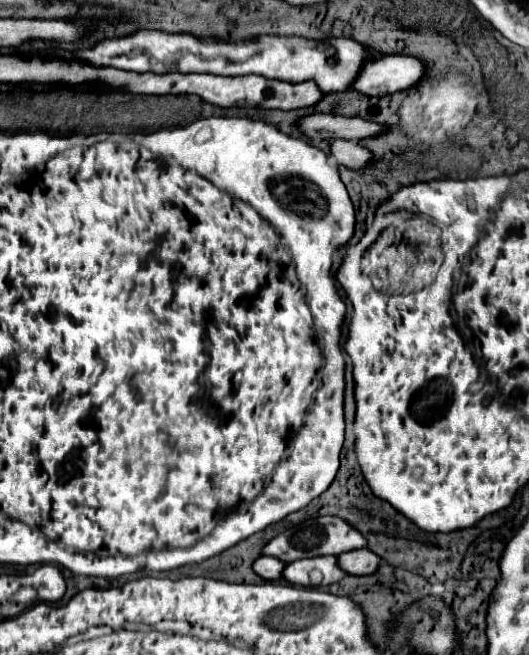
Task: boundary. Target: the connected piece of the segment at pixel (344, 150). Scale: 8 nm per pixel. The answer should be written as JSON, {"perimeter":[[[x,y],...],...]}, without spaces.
{"perimeter":[[[329,140],[331,142],[331,154],[335,156],[339,166],[345,166],[349,170],[361,170],[373,160],[373,152],[361,146],[359,142],[351,140]]]}

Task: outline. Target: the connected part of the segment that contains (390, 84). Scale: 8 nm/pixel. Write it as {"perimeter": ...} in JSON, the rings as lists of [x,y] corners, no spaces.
{"perimeter":[[[393,54],[363,64],[353,90],[367,96],[385,96],[417,86],[427,74],[427,64],[415,56]]]}

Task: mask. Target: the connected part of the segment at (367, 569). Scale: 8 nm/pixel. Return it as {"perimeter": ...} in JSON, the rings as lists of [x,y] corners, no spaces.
{"perimeter":[[[367,548],[361,550],[353,550],[353,552],[345,552],[339,556],[339,566],[353,576],[369,576],[375,574],[379,570],[381,558],[377,554],[373,554]]]}

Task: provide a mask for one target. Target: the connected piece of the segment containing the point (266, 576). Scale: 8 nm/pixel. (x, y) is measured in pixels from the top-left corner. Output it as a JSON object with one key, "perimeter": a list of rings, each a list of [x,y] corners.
{"perimeter":[[[261,556],[261,558],[255,560],[253,570],[255,570],[263,580],[281,580],[285,566],[287,566],[287,564],[283,564],[279,558]]]}

